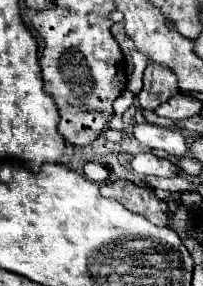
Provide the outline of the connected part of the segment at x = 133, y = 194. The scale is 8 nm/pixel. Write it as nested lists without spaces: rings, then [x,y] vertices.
[[[113,180],[107,184],[101,184],[101,194],[105,198],[113,198],[121,202],[129,212],[149,218],[149,222],[157,226],[167,226],[169,206],[165,200],[161,200],[155,194],[153,188],[137,186],[129,180]]]

